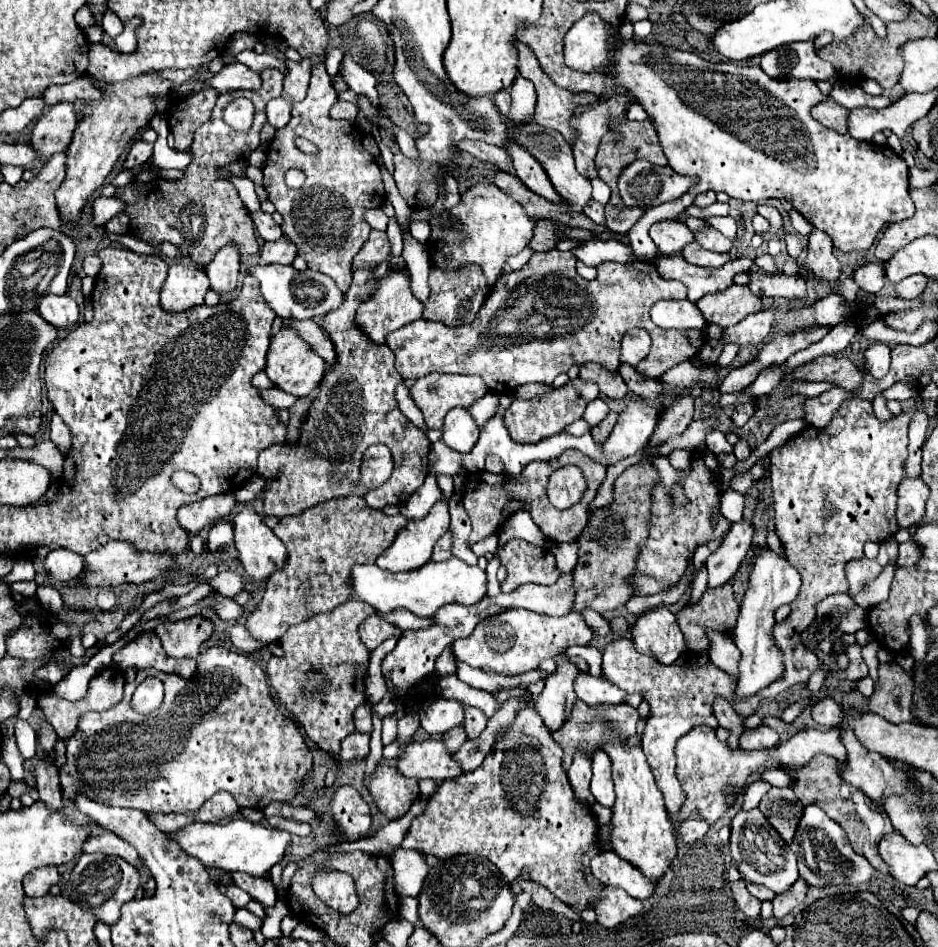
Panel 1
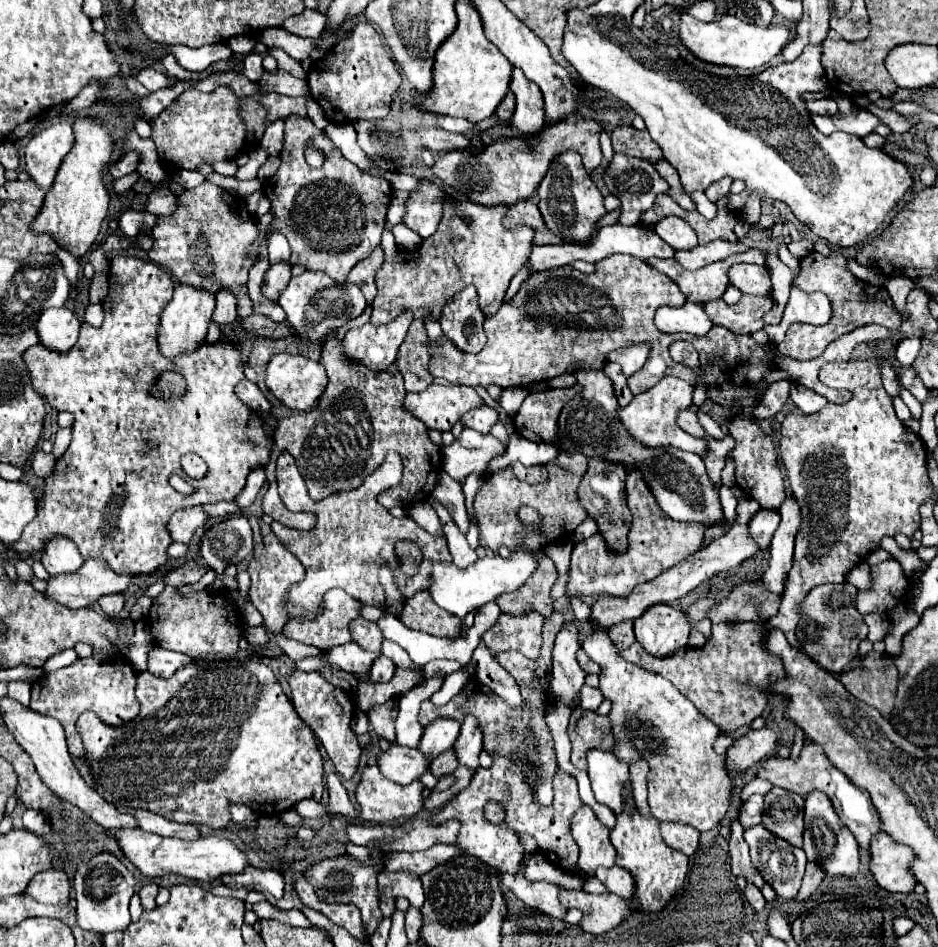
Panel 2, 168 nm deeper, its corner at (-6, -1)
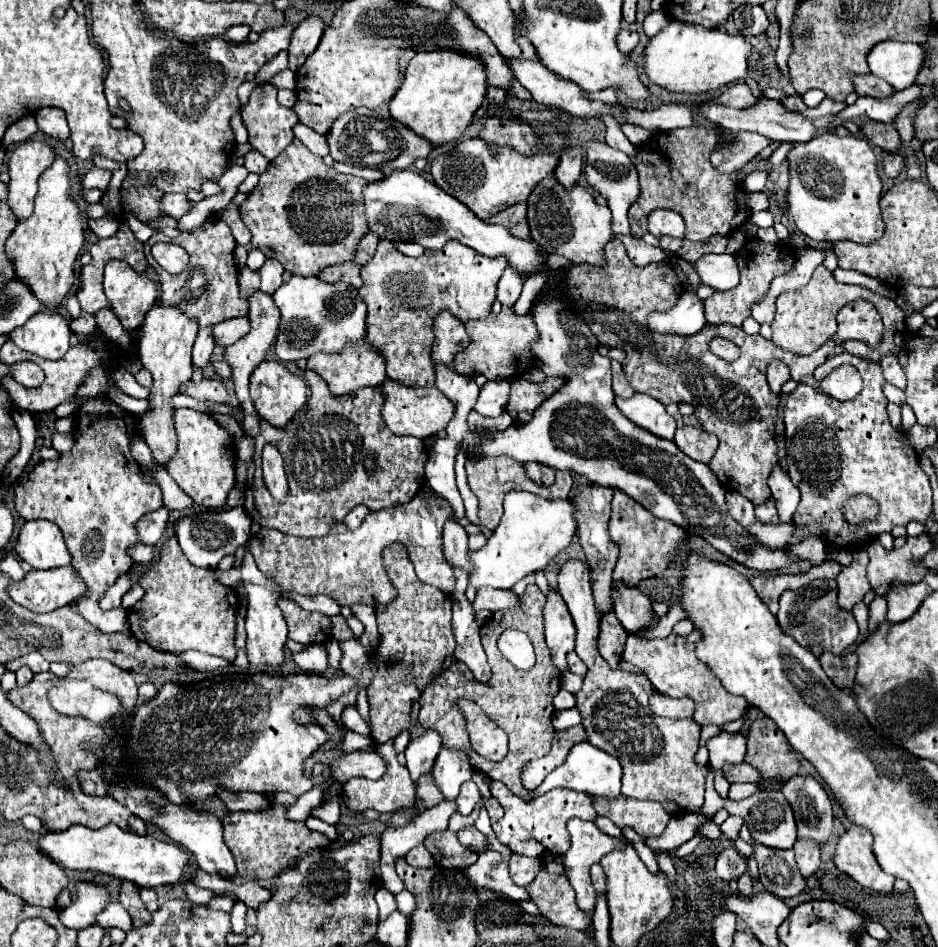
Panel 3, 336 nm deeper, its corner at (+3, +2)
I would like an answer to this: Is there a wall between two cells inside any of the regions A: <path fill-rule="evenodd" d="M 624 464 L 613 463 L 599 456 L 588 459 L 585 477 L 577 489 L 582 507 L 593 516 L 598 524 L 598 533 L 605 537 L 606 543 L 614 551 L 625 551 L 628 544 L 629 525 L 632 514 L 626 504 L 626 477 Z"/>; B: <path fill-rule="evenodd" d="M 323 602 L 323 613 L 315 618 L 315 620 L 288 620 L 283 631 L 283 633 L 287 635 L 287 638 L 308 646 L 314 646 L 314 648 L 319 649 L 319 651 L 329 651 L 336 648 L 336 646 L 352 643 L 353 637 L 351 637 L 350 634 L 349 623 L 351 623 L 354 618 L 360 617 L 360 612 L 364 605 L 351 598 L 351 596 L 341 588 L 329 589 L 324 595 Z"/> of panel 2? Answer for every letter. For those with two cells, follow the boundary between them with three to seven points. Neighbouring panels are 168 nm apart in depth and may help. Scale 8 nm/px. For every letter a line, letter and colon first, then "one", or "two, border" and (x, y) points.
A: one
B: one

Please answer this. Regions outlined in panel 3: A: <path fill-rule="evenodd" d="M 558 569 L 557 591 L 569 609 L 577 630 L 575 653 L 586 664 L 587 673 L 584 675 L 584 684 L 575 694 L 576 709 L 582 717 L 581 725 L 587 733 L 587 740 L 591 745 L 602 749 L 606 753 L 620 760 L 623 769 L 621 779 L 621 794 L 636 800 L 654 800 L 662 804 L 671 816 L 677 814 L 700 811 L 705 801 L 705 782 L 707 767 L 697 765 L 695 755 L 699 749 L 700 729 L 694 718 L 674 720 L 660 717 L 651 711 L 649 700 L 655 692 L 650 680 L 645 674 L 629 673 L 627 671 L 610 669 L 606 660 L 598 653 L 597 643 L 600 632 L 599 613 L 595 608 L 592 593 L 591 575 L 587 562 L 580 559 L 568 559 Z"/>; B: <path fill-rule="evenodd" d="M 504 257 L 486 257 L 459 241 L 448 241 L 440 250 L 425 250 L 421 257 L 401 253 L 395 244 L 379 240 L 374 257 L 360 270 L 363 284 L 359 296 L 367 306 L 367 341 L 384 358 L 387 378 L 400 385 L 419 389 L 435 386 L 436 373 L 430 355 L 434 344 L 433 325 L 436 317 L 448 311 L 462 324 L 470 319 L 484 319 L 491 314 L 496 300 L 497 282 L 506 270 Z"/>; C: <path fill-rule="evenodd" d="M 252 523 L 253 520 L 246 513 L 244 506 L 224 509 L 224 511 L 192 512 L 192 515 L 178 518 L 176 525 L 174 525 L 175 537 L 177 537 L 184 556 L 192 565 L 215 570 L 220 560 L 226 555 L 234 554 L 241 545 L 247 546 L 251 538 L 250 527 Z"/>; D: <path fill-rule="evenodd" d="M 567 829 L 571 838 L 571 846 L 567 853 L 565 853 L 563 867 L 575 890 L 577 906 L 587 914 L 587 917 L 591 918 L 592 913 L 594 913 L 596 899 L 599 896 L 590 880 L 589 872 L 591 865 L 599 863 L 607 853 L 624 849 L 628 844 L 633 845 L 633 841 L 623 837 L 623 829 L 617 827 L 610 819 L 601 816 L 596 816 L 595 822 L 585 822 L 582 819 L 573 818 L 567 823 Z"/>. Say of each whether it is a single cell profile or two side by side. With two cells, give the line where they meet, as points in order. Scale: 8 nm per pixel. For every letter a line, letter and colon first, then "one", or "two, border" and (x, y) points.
A: one
B: one
C: one
D: two, border (595, 822), (605, 834), (609, 834), (612, 837), (622, 836)

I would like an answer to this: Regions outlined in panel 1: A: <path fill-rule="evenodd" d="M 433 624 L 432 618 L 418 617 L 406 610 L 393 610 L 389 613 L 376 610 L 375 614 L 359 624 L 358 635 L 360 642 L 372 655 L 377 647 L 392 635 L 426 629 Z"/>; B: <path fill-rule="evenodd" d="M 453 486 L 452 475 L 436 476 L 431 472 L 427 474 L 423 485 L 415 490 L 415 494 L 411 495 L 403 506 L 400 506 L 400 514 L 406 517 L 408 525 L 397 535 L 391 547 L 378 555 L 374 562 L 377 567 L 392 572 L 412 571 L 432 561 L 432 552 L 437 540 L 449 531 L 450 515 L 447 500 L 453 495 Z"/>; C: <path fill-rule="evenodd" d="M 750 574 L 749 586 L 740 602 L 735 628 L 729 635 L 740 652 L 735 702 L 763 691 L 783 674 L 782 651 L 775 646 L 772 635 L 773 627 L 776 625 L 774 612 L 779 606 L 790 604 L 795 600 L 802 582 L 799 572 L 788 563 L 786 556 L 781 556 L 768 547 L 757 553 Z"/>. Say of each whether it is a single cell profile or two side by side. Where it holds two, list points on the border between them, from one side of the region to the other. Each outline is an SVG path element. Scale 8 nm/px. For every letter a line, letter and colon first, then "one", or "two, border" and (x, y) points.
A: two, border (375, 614), (391, 622), (401, 632)
B: two, border (436, 476), (436, 483), (442, 493), (442, 498), (420, 518), (407, 519)
C: one

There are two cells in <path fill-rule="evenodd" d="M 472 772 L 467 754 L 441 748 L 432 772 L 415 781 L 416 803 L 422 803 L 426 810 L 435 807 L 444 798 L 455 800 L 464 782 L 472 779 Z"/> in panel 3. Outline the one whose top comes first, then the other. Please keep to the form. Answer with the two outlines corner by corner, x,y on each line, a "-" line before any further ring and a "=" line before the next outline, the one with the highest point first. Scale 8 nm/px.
443,747
431,773
444,798
455,800
464,782
472,779
472,772
467,754
=
431,772
419,777
415,781
416,803
422,803
424,810
435,807
444,800
444,795
440,792
439,786
435,784
435,780

